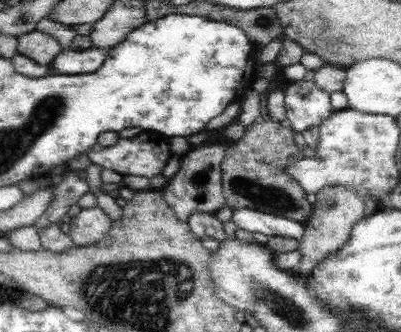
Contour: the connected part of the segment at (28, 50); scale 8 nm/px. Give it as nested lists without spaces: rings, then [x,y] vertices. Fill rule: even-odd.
[[[37,29],[19,35],[17,39],[17,53],[42,65],[50,66],[51,62],[55,60],[55,56],[65,50],[50,34],[42,33]]]

